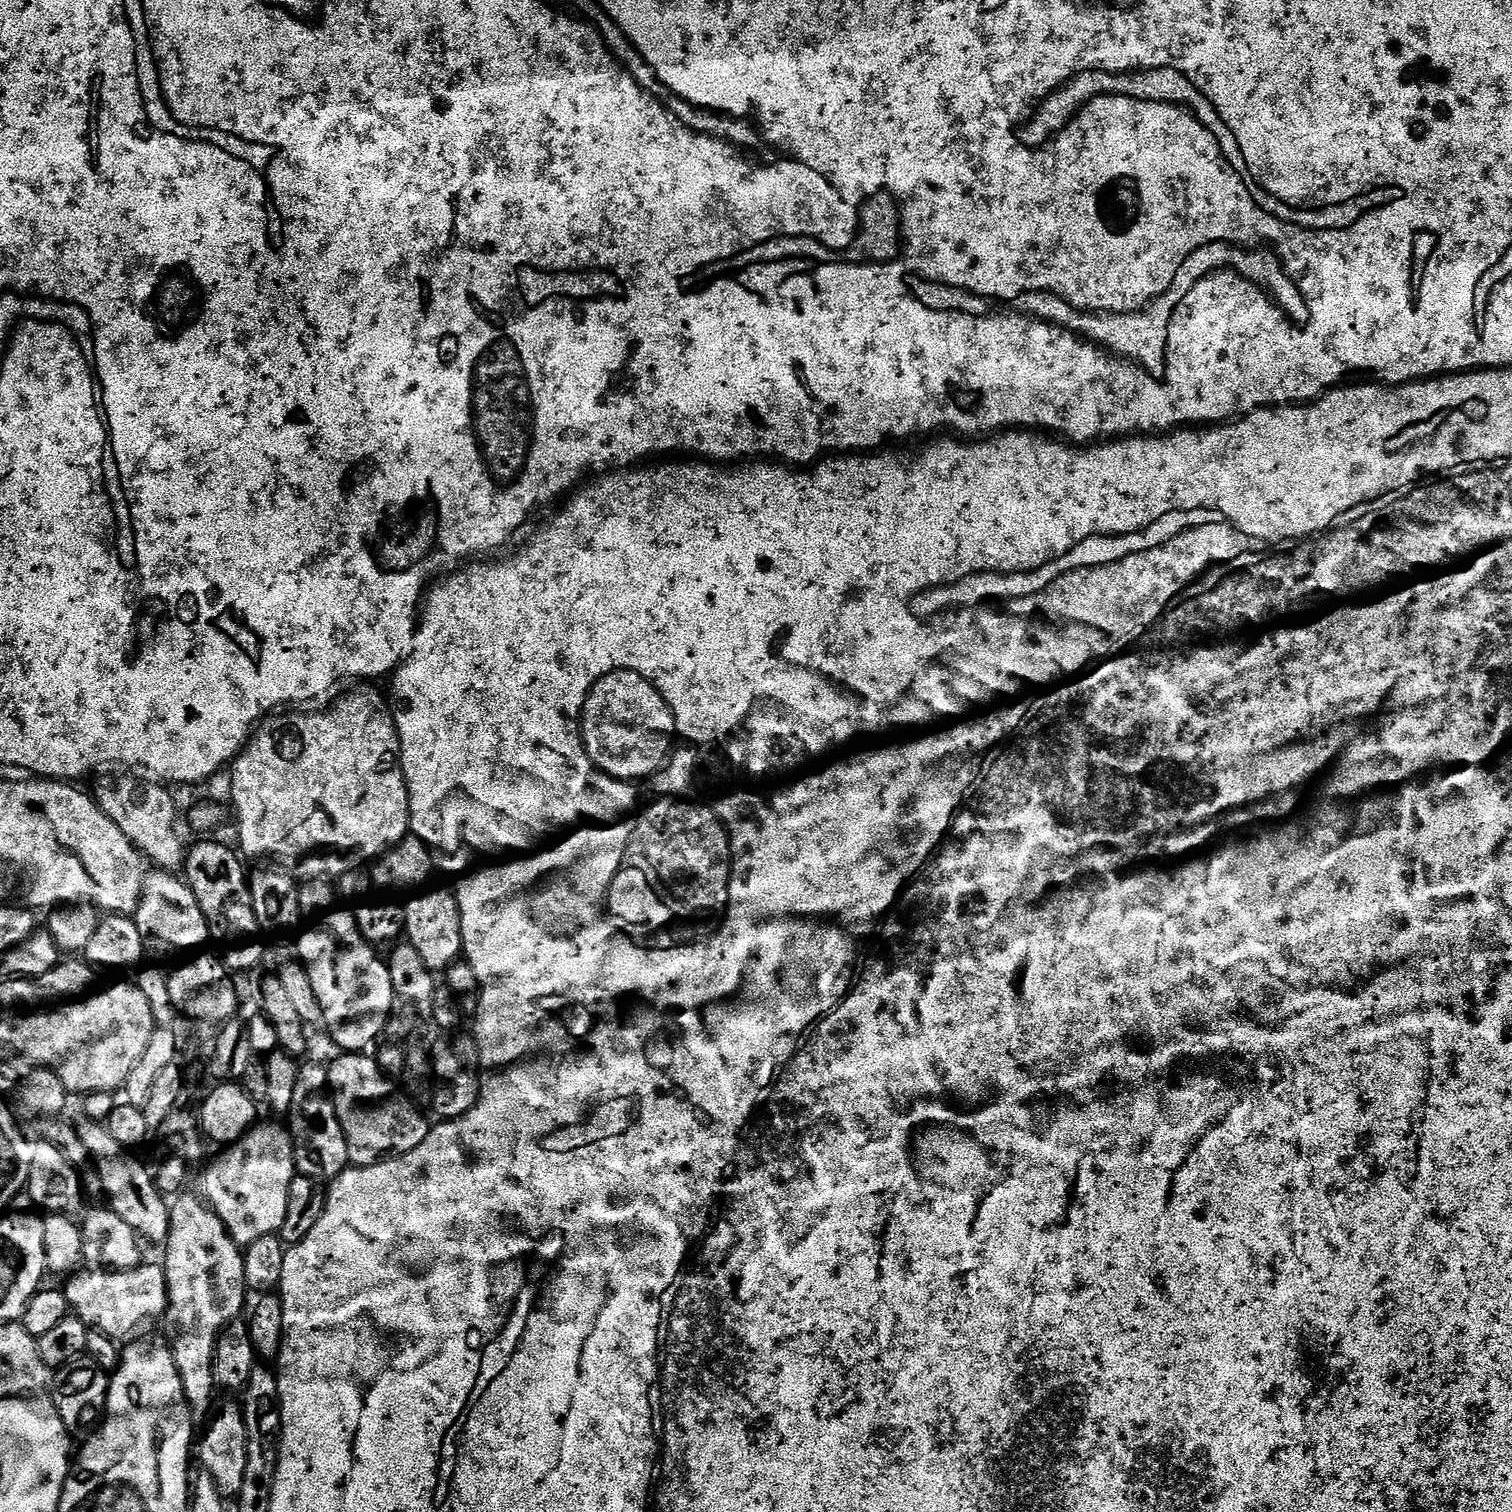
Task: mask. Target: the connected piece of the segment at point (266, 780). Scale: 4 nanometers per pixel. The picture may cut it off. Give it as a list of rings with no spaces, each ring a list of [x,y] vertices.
[[[352,686],[349,688],[352,689],[345,696],[338,697],[325,712],[304,712],[301,716],[273,715],[271,719],[264,722],[269,722],[269,724],[261,723],[255,729],[250,740],[252,752],[241,751],[240,755],[231,761],[232,808],[236,811],[236,836],[240,839],[241,849],[239,848],[239,851],[245,857],[273,856],[274,859],[281,860],[281,862],[276,862],[283,865],[285,869],[294,867],[299,860],[304,860],[307,856],[314,855],[315,852],[329,852],[332,856],[361,856],[362,859],[372,862],[383,856],[388,849],[393,848],[402,837],[409,835],[408,791],[400,769],[400,739],[389,701],[386,699],[385,693],[383,696],[376,686]]]

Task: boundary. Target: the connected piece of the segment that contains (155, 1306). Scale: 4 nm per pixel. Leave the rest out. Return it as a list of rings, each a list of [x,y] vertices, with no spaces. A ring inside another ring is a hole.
[[[141,1263],[139,1268],[128,1272],[115,1270],[77,1271],[67,1277],[62,1290],[68,1299],[68,1307],[80,1317],[89,1329],[111,1336],[117,1342],[124,1342],[131,1332],[136,1332],[140,1324],[156,1320],[168,1312],[168,1283],[163,1267],[159,1263]]]

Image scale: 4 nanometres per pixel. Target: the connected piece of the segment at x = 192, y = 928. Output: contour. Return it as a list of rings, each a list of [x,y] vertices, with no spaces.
[[[152,870],[145,875],[134,919],[151,951],[153,948],[156,952],[188,952],[210,940],[208,923],[198,906],[198,898],[194,898],[179,875],[168,870]]]

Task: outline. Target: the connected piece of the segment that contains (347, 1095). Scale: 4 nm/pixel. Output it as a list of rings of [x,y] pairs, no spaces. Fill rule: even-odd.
[[[340,1054],[327,1069],[332,1105],[336,1107],[338,1122],[346,1138],[349,1165],[365,1168],[381,1164],[395,1156],[410,1154],[414,1146],[426,1142],[430,1120],[397,1085],[397,1089],[392,1085],[395,1084],[393,1077],[386,1075],[371,1055]]]

